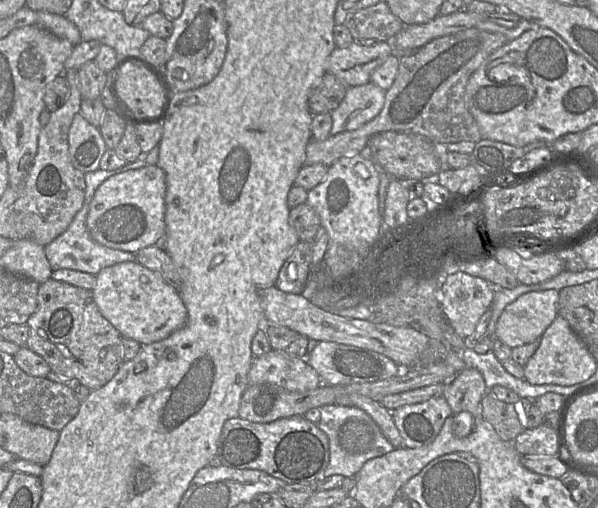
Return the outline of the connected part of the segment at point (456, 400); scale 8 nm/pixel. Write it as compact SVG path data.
M465 368L458 372L443 392L452 410L451 415L461 411L471 413L474 420L482 418L481 400L489 391L482 374L474 368Z

